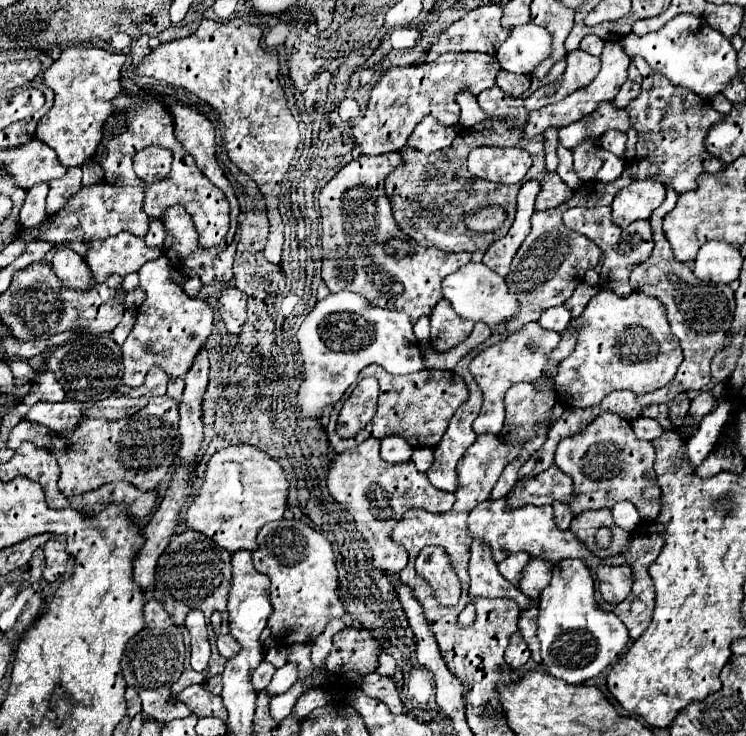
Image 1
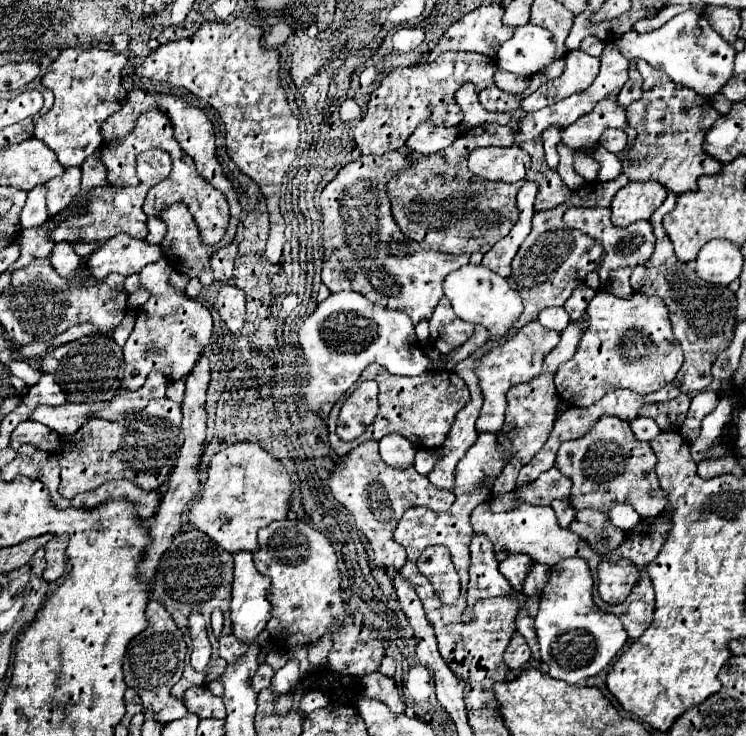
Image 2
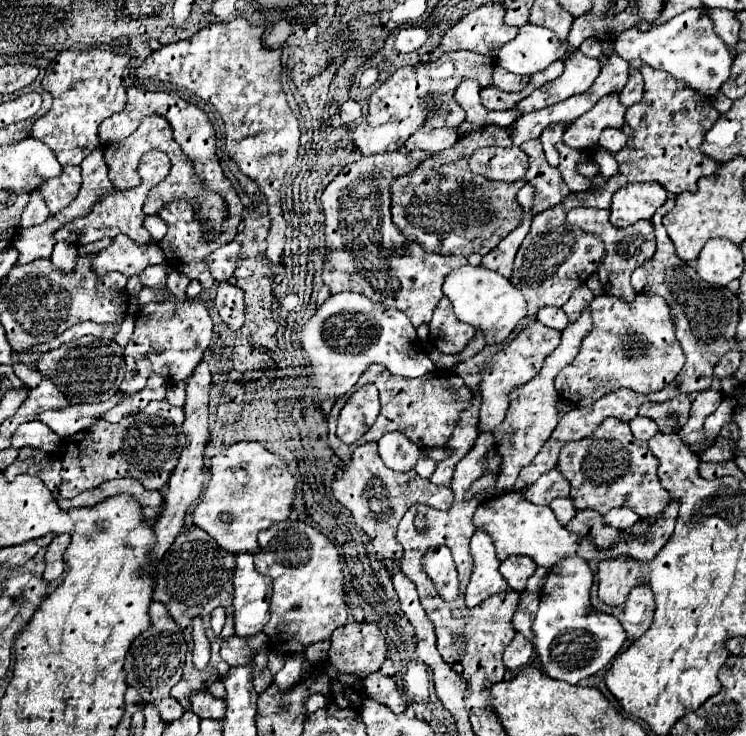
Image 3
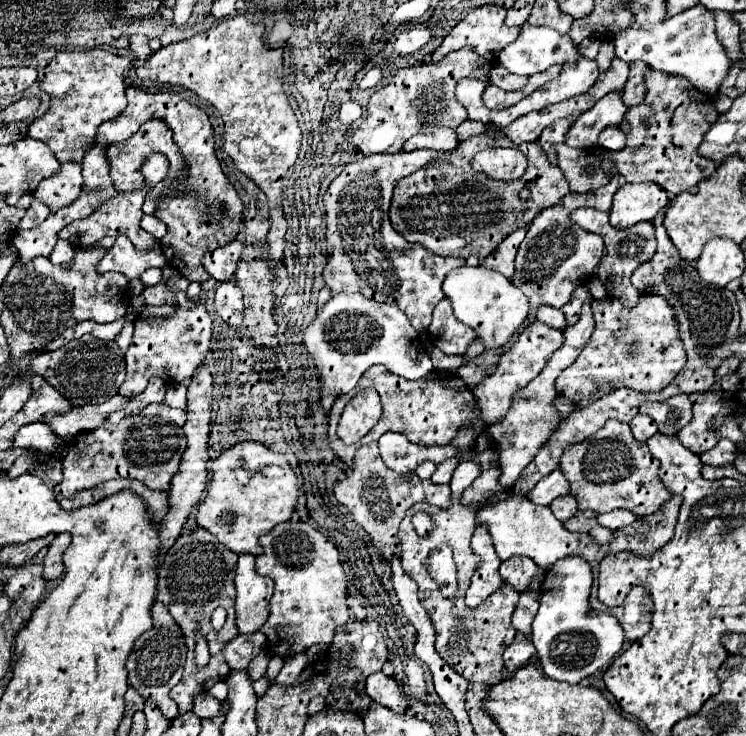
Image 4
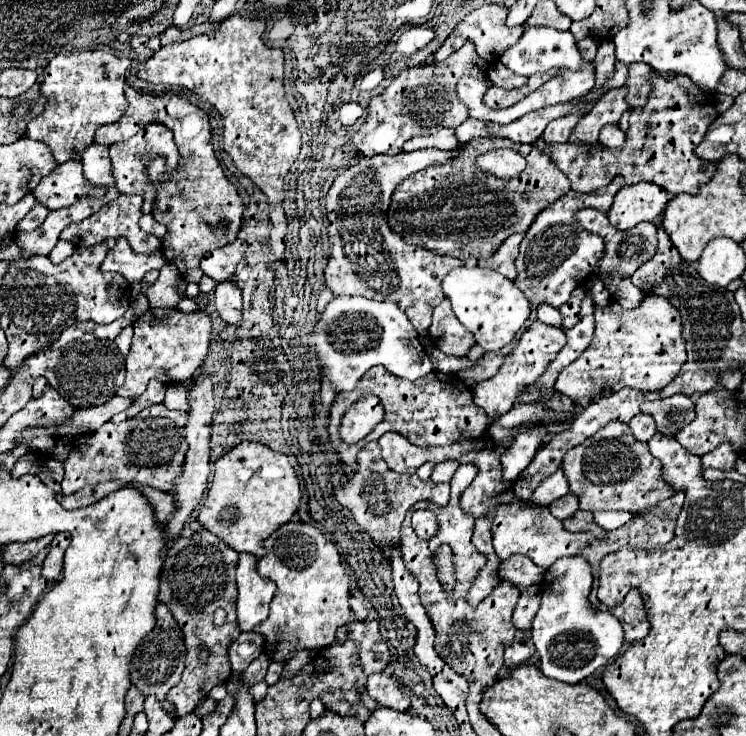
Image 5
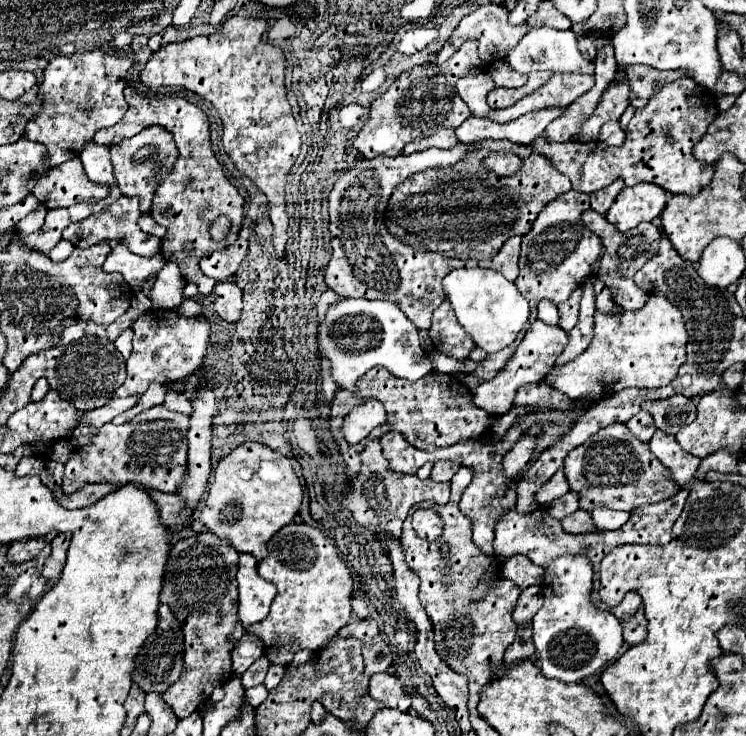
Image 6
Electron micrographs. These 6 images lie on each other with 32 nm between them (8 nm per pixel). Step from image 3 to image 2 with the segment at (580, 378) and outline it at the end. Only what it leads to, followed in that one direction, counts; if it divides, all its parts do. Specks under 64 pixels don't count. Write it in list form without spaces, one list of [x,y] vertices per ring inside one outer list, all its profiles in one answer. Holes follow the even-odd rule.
[[[600,290],[586,308],[586,320],[588,320],[588,328],[580,338],[576,354],[572,356],[572,360],[564,362],[554,376],[556,392],[566,406],[578,406],[578,408],[592,406],[604,394],[618,388],[628,388],[638,394],[650,394],[666,386],[670,380],[674,380],[676,372],[682,366],[682,348],[672,334],[668,308],[658,296],[646,296],[634,292],[630,298],[616,298],[610,292]]]

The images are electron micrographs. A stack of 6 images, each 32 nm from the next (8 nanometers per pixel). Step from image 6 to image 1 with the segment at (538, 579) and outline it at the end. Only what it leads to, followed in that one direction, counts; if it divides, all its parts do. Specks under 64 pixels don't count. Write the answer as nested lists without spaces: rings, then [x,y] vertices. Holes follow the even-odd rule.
[[[516,552],[516,554],[508,556],[506,560],[502,560],[502,562],[498,564],[498,570],[500,570],[500,574],[502,574],[506,580],[510,580],[510,582],[516,586],[518,580],[520,580],[520,572],[522,572],[522,568],[524,568],[524,564],[526,564],[528,560],[530,560],[528,552]]]

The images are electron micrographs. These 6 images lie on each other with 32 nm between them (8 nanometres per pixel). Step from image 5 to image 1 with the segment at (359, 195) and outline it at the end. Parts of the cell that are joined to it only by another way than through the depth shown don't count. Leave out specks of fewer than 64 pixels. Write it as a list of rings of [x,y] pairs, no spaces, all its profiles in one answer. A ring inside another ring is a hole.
[[[388,152],[384,156],[358,156],[356,160],[348,162],[322,190],[320,190],[320,216],[322,216],[322,280],[330,288],[330,292],[350,290],[356,294],[362,294],[368,302],[400,310],[410,316],[412,322],[416,322],[420,316],[430,314],[432,308],[442,298],[440,282],[444,276],[456,272],[460,266],[470,262],[468,252],[460,254],[446,254],[438,248],[426,248],[420,246],[416,240],[406,238],[400,228],[396,226],[390,210],[390,202],[384,194],[384,178],[400,164],[398,152]]]

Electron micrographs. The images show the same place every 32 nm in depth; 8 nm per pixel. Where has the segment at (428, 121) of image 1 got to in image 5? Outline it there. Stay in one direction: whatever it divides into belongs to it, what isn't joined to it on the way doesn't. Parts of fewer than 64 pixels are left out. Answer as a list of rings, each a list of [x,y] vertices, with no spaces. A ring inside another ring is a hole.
[[[442,128],[442,130],[434,132],[434,134],[428,134],[428,136],[416,136],[416,138],[410,138],[408,144],[404,144],[404,152],[422,150],[422,148],[456,150],[456,148],[458,148],[458,140],[456,140],[452,128]]]

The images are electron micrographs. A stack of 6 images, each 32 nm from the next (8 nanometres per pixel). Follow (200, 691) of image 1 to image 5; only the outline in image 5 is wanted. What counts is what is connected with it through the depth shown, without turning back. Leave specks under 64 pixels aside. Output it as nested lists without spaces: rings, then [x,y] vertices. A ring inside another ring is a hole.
[[[206,696],[204,700],[200,700],[200,704],[196,706],[196,716],[200,716],[200,718],[204,718],[204,716],[210,716],[212,712],[216,712],[216,700],[212,700],[210,696]]]

